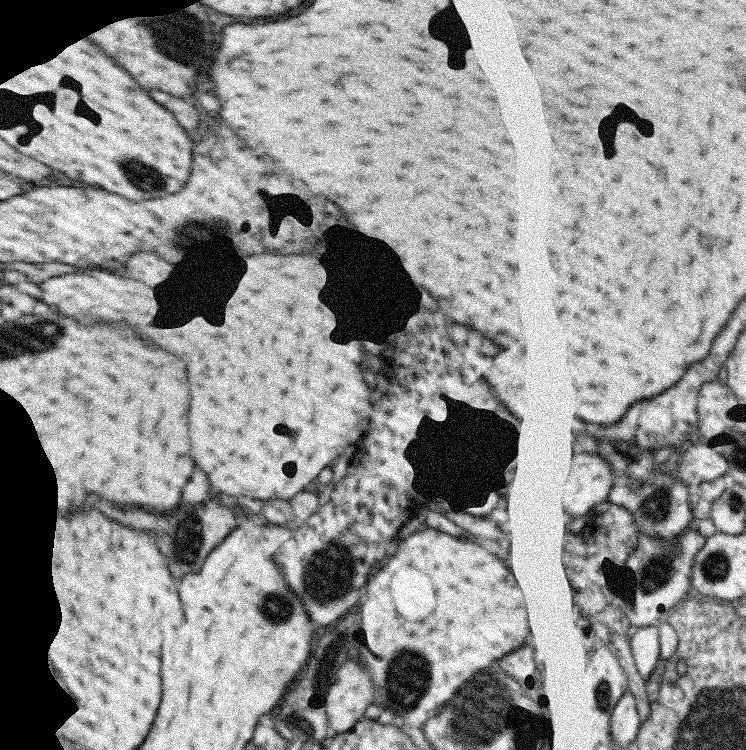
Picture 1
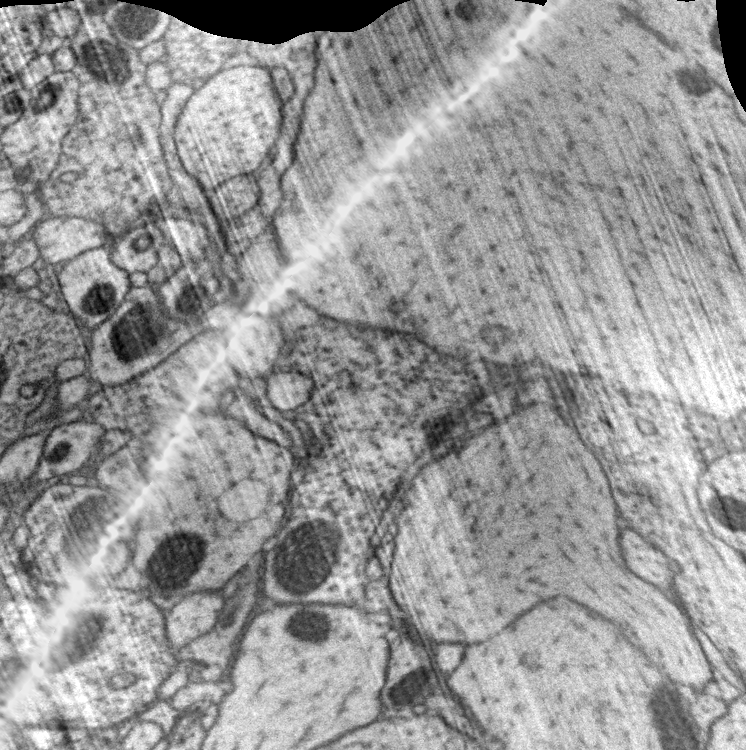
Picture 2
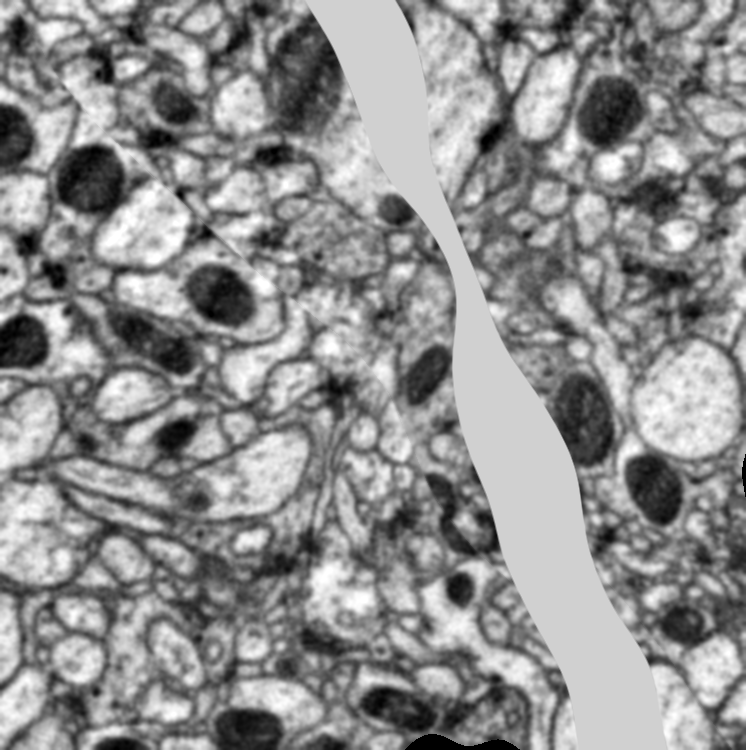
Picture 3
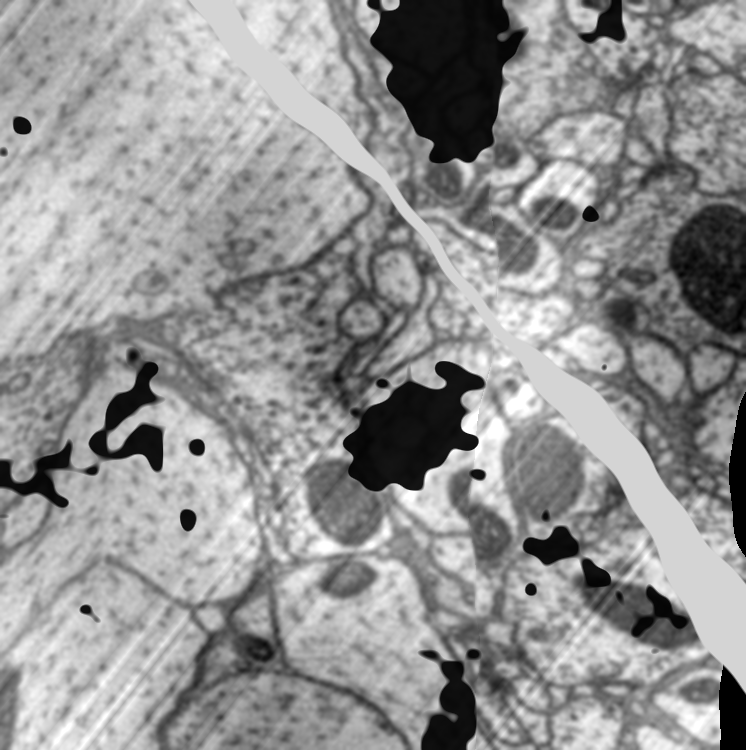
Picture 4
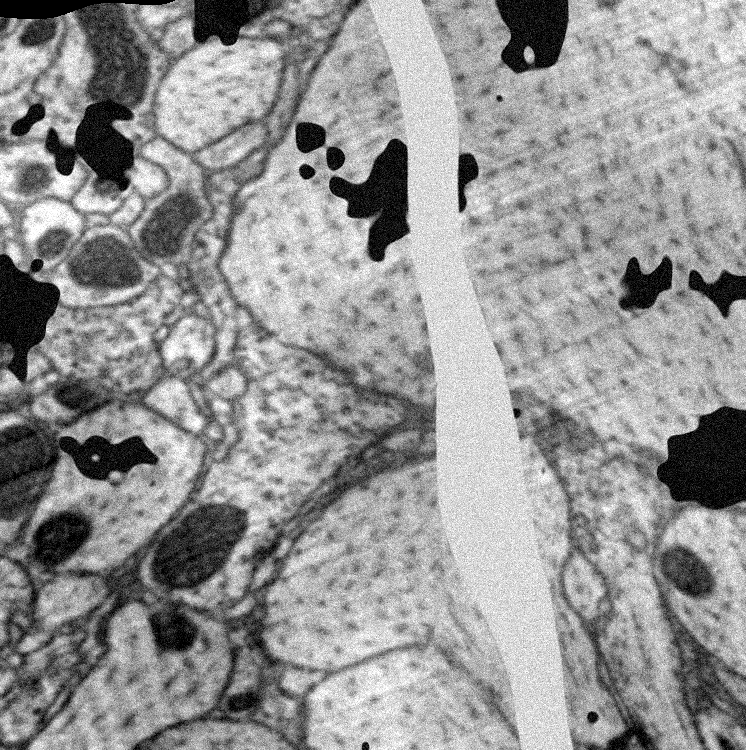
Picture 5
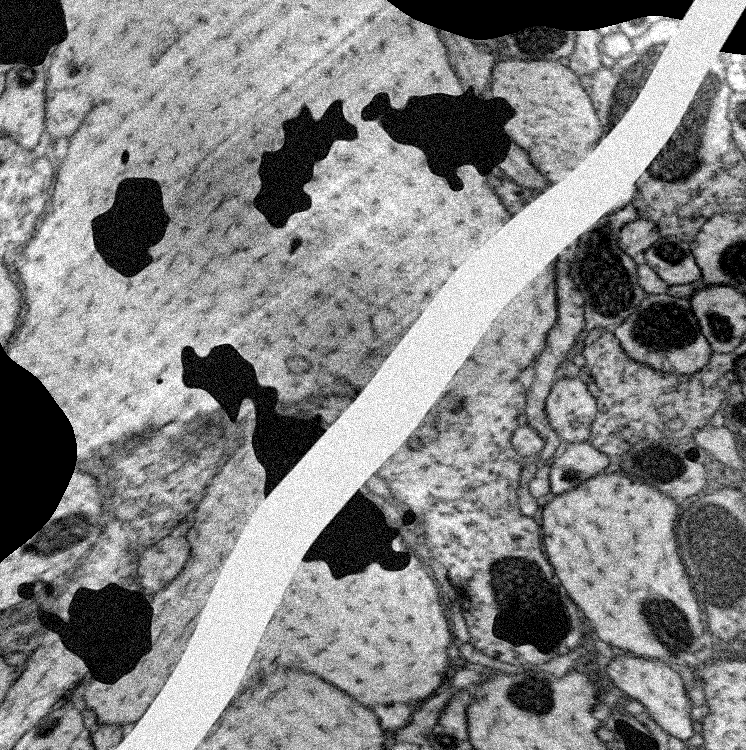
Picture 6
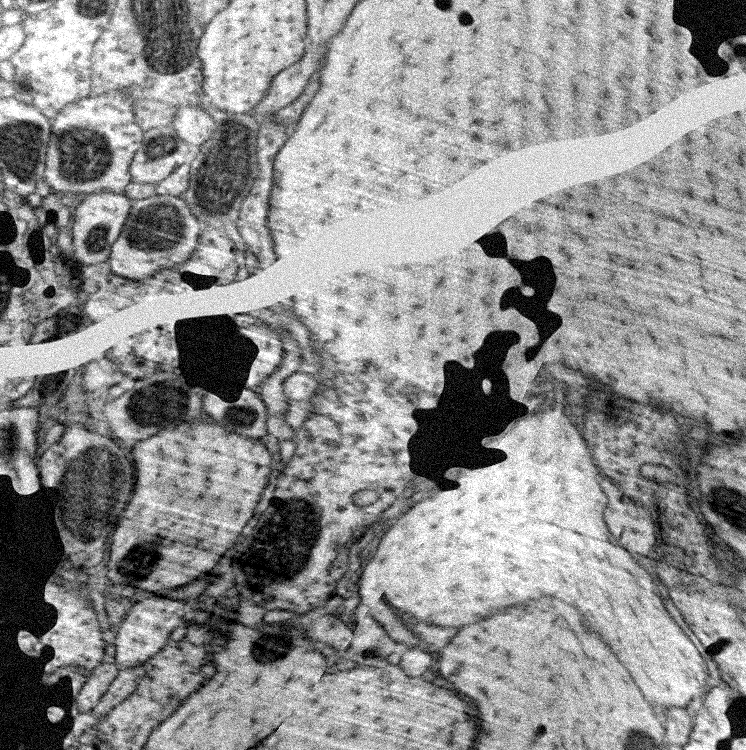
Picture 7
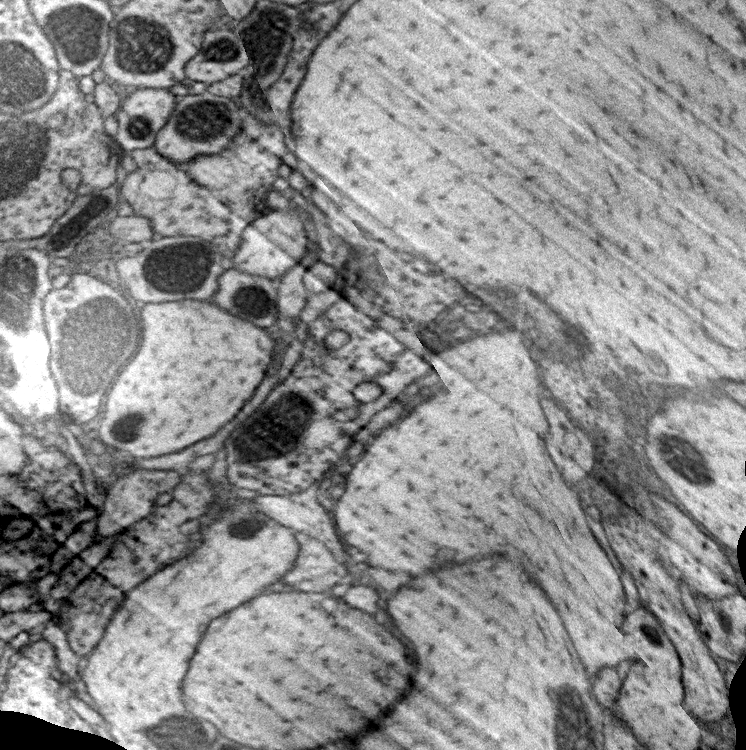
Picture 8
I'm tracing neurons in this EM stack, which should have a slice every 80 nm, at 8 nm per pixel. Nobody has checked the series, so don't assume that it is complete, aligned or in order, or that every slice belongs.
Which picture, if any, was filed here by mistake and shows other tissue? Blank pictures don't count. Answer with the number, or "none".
3

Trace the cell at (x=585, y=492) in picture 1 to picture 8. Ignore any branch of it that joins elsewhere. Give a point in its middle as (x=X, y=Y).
(x=273, y=243)

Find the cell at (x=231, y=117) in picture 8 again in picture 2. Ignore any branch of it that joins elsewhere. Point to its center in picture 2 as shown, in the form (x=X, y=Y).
(x=138, y=335)

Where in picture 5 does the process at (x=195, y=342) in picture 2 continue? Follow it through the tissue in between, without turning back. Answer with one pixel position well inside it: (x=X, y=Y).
(x=117, y=346)

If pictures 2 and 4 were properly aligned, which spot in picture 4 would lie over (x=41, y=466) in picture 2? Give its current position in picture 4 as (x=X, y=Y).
(x=632, y=364)

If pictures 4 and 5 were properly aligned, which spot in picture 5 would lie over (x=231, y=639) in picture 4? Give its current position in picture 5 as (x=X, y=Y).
(x=275, y=694)

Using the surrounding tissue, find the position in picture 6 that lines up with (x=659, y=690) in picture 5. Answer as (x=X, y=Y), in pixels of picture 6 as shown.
(x=54, y=650)

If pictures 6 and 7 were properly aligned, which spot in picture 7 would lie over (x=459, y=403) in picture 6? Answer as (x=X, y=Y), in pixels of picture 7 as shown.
(x=377, y=355)

